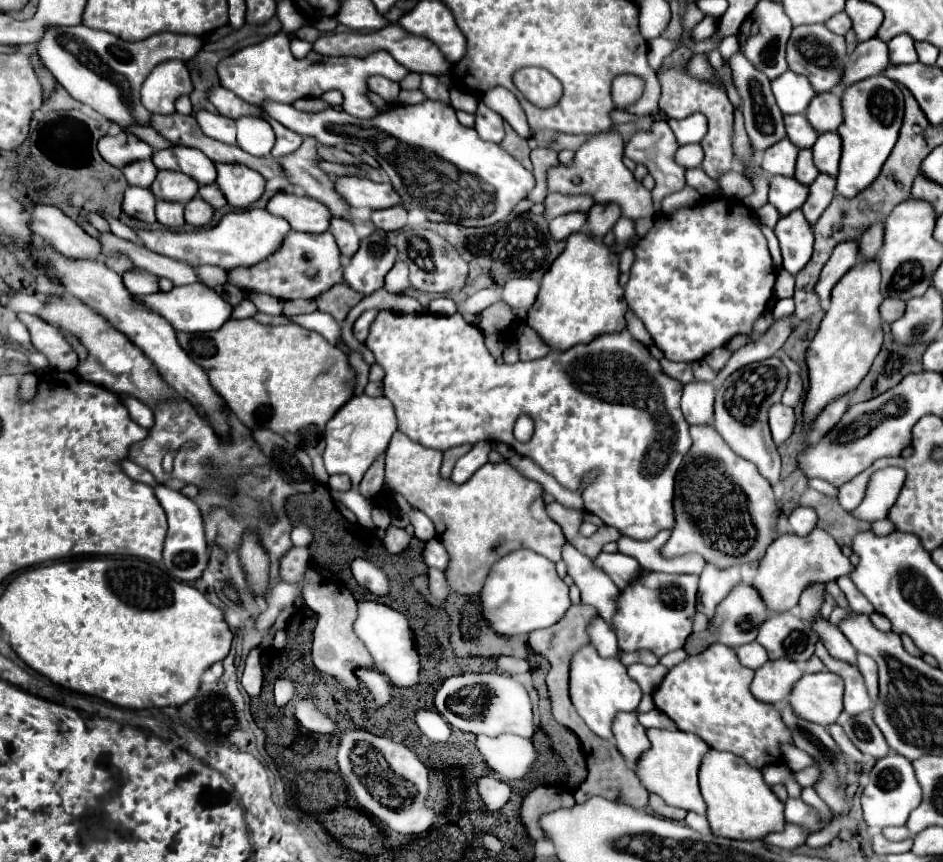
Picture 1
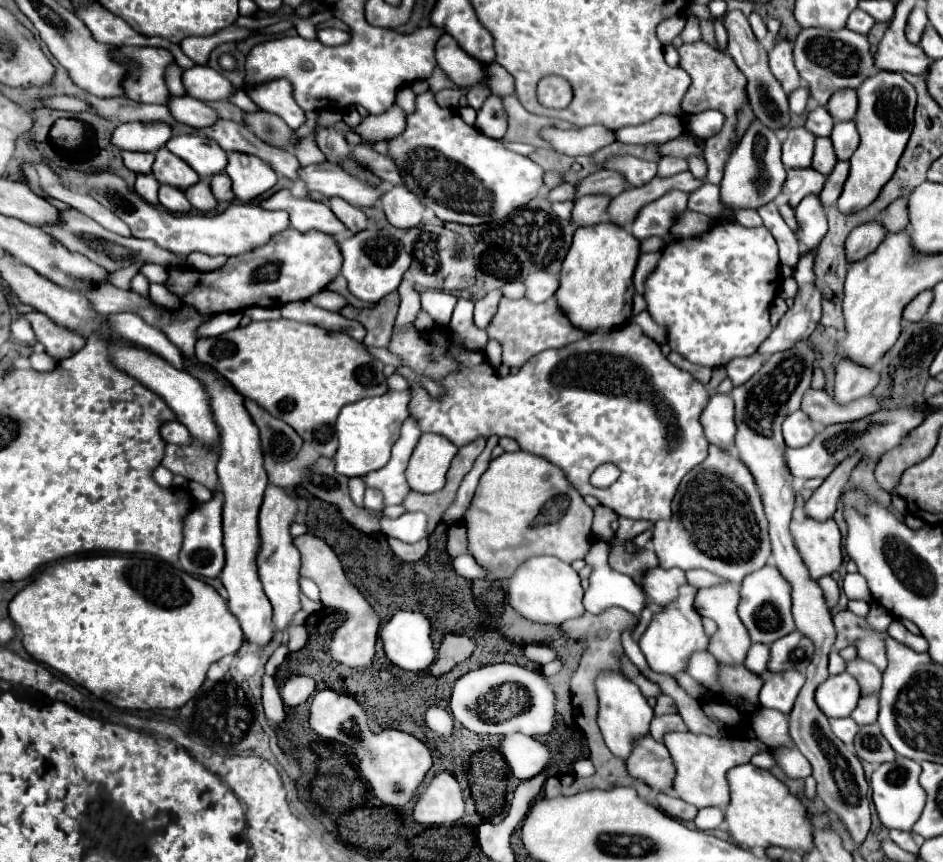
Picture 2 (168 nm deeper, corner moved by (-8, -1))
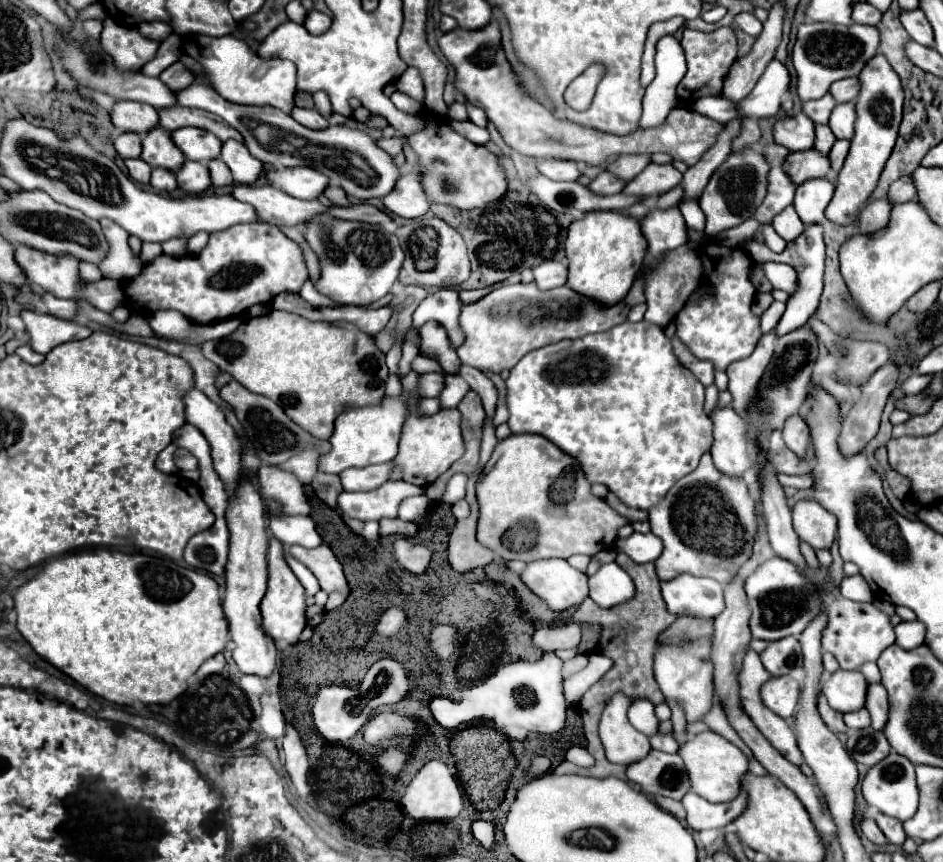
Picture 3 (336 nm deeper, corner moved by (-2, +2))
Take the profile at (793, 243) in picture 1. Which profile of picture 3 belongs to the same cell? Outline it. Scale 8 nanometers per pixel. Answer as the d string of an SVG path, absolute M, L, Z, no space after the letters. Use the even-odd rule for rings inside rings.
M810 179L796 189L794 209L800 221L808 227L810 223L824 221L824 209L834 193L834 183L828 179Z

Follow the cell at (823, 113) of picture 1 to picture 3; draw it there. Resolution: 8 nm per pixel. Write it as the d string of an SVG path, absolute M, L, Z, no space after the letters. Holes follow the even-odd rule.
M856 77L836 81L836 83L830 87L830 93L832 93L832 97L836 99L836 103L854 101L856 95L858 95L858 91L860 91L860 81L858 81Z

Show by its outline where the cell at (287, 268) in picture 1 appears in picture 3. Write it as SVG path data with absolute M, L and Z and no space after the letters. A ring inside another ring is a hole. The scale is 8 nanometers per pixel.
M244 223L222 233L212 233L200 255L170 257L158 255L146 263L140 277L124 283L126 299L144 311L176 309L192 323L208 325L240 315L258 303L272 303L284 291L300 293L308 281L304 251L276 225Z

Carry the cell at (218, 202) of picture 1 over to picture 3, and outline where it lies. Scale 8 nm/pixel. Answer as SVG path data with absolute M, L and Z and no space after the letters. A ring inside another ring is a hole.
M220 159L210 161L208 169L210 169L210 177L212 177L212 185L214 187L228 187L228 185L234 183L232 175L230 175L230 169Z

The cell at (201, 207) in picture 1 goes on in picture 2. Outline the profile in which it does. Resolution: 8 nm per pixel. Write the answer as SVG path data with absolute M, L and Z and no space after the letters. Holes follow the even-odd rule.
M200 180L196 182L196 186L190 186L186 190L186 198L188 202L200 210L200 212L210 212L216 208L216 198L212 196L212 190L210 190L210 184L206 180Z

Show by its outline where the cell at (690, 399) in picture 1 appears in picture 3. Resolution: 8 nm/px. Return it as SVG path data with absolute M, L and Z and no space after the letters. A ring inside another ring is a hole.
M730 405L716 407L710 419L714 423L714 443L710 449L714 465L722 473L744 475L744 471L752 467L744 419Z

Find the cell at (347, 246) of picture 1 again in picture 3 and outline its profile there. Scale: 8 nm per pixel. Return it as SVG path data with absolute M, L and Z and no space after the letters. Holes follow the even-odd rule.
M328 185L326 187L326 191L324 191L324 197L326 199L330 199L334 205L340 205L340 207L350 207L350 201L346 199L346 193L340 189L340 187L332 187L332 185Z

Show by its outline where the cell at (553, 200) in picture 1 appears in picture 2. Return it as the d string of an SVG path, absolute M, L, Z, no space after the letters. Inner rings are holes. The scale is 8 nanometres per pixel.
M598 170L594 174L590 174L588 178L584 178L578 186L576 198L586 196L586 194L610 194L610 196L618 196L622 190L628 188L626 178L622 174L616 174L612 170Z

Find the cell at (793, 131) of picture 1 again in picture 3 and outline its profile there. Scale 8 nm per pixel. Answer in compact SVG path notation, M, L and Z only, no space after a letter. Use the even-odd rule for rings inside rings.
M826 93L822 99L818 101L806 101L804 103L804 113L816 123L816 125L822 125L822 123L828 123L828 117L834 109L836 101L832 99L830 93Z

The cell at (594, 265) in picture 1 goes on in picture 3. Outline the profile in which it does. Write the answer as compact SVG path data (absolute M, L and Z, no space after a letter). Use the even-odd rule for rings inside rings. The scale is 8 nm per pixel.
M592 211L582 219L574 221L568 229L566 239L566 259L568 259L568 287L578 291L580 295L590 295L590 299L598 299L598 303L620 303L630 291L638 271L642 269L646 255L646 239L640 233L640 223L628 215L616 211Z

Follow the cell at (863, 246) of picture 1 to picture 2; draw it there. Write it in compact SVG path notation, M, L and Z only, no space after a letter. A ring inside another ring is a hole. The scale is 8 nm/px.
M898 198L896 202L892 202L886 210L880 212L880 222L888 228L888 232L896 232L896 230L906 230L908 228L908 200Z

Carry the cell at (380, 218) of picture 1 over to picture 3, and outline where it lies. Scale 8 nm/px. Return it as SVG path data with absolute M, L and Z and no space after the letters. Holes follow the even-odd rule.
M414 173L402 175L398 179L398 183L394 185L394 191L390 191L390 195L382 197L382 203L390 213L404 217L404 219L422 217L430 207L428 199L422 191L420 177Z

